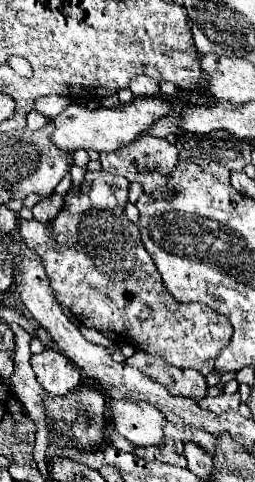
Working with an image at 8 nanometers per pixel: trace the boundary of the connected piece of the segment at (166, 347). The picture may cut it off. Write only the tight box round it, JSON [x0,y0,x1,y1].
[19,171,233,375]

